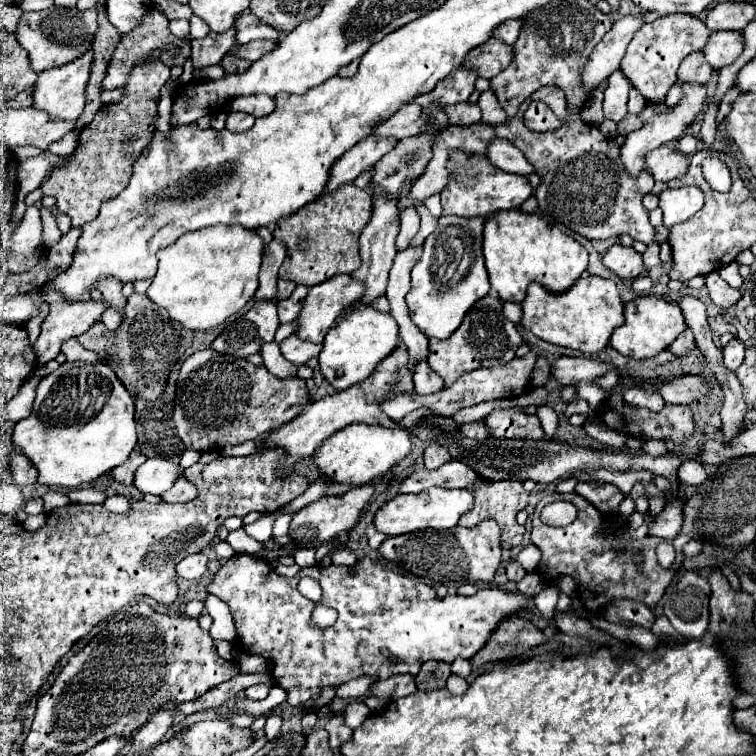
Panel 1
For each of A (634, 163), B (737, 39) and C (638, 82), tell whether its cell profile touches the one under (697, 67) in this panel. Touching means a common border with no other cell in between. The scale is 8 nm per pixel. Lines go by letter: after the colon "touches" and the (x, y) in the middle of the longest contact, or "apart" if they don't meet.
A: touches (694, 82)
B: touches (707, 60)
C: touches (683, 60)

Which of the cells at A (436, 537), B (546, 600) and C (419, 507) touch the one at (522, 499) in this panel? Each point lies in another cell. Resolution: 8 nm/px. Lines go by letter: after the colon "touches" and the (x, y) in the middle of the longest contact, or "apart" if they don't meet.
A: touches (483, 520)
B: apart
C: touches (470, 509)

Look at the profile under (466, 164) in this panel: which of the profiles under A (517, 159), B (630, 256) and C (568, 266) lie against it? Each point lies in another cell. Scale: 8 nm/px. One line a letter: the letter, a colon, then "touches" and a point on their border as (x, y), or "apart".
A: touches (503, 169)
B: apart
C: touches (502, 209)

